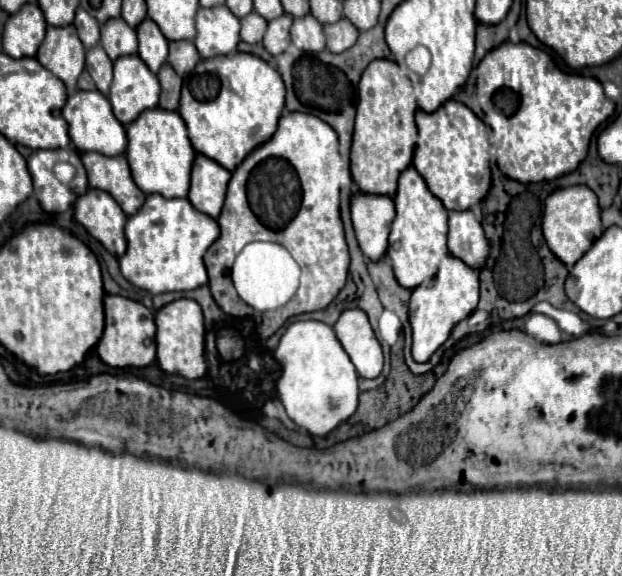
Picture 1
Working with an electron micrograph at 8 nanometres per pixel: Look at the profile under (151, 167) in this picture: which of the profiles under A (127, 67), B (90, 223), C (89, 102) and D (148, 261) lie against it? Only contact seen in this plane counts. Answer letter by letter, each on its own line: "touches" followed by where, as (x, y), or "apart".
A: touches (140, 113)
B: apart
C: touches (126, 139)
D: touches (166, 196)

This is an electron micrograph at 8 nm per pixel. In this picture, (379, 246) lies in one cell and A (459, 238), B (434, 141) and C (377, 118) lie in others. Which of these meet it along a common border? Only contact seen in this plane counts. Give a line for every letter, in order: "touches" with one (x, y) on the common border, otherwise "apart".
A: apart
B: apart
C: touches (374, 194)

